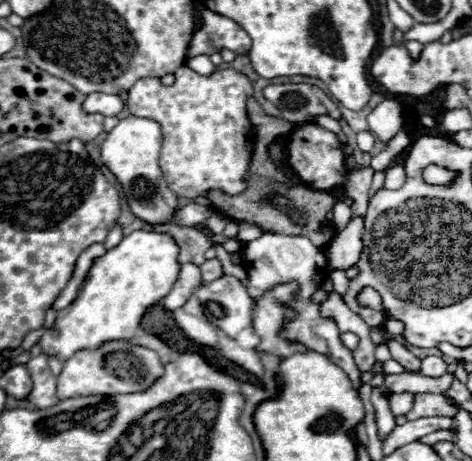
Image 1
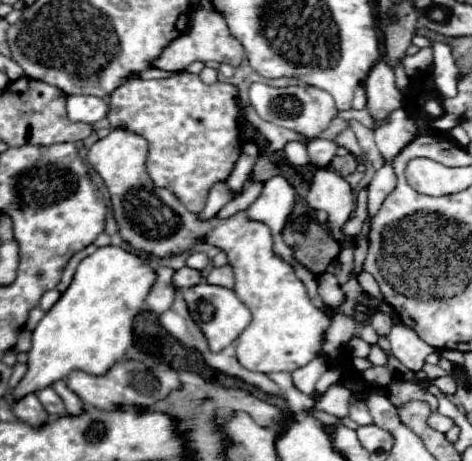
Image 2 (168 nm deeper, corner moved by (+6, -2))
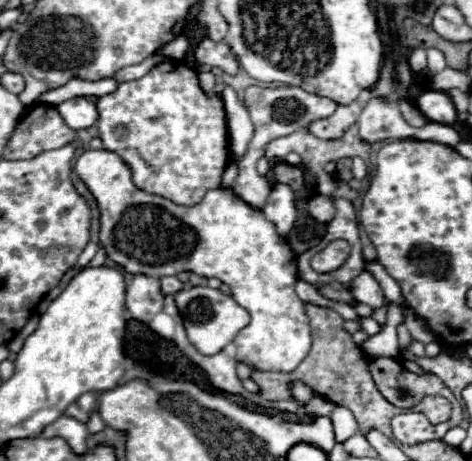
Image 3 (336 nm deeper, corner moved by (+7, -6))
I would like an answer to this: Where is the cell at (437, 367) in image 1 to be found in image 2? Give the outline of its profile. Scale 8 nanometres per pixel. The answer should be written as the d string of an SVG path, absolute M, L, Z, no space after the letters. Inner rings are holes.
M444 375L444 377L436 377L436 379L428 379L434 387L438 387L442 393L452 395L456 391L456 381L452 375Z

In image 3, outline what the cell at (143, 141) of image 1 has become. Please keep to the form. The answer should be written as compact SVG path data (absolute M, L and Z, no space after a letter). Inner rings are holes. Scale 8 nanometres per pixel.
M87 149L75 163L75 173L93 193L99 207L99 243L117 267L127 273L143 273L151 277L177 275L181 271L191 271L201 277L217 277L231 287L233 299L249 311L251 321L235 337L237 361L245 361L249 367L263 371L293 371L311 349L311 327L305 315L305 305L295 293L297 281L297 255L291 251L285 237L277 235L273 223L265 219L259 209L249 207L243 199L237 199L229 189L207 191L201 203L185 207L175 205L159 195L145 193L137 189L131 181L131 169L119 159L119 155L99 149Z

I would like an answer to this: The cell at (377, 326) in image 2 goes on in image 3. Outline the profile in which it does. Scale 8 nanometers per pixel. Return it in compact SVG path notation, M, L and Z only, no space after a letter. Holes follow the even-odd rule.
M363 271L357 279L353 279L353 295L359 303L365 303L373 309L379 309L385 303L383 289L369 271Z

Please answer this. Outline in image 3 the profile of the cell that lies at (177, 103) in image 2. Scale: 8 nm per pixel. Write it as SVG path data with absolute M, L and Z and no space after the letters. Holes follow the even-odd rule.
M157 63L141 79L119 83L109 95L97 97L97 129L103 149L117 153L131 169L131 179L137 189L161 195L177 205L195 205L209 189L221 185L221 175L229 163L227 119L219 95L207 95L199 83L197 73L185 63Z

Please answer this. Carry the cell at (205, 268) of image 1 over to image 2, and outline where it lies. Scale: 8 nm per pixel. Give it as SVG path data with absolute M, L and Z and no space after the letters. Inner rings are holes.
M182 267L174 275L174 285L178 289L188 289L188 287L194 287L194 285L198 285L202 281L204 281L202 273L198 269L192 269L192 267Z

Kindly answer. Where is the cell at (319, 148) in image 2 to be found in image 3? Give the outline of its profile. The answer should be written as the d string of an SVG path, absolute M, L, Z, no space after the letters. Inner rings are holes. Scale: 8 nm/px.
M365 89L353 103L349 105L339 105L337 111L325 119L317 119L313 123L309 123L307 131L319 139L335 139L341 137L361 115L365 103L369 103L371 99L371 91Z

